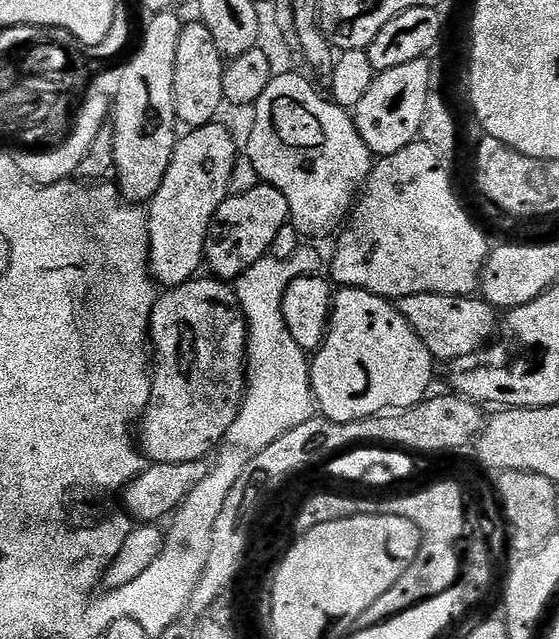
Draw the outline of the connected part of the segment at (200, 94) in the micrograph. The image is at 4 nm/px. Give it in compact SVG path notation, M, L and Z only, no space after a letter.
M200 21L186 22L179 33L179 49L175 53L175 85L173 86L175 89L175 113L186 128L202 127L218 118L217 110L225 103L223 77L226 66L226 60L215 45L215 37L211 37L211 29L207 29Z

